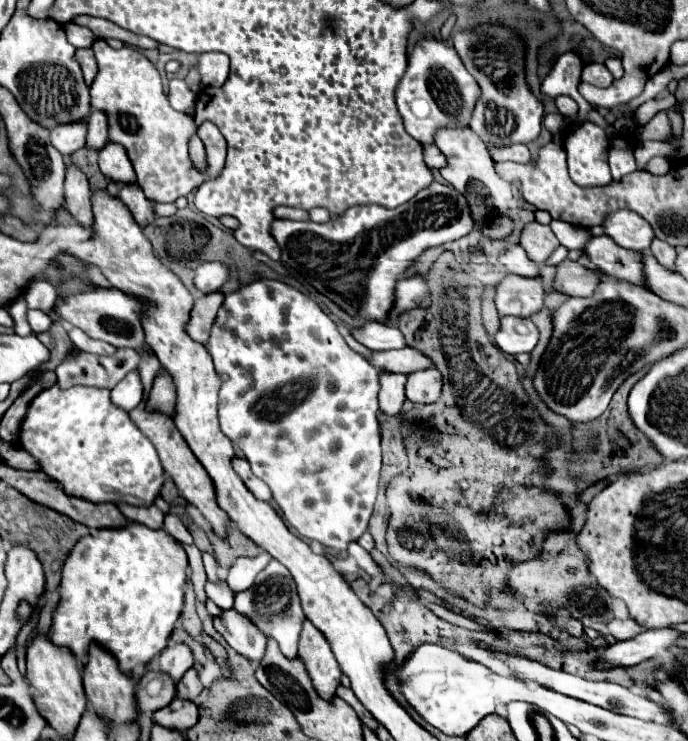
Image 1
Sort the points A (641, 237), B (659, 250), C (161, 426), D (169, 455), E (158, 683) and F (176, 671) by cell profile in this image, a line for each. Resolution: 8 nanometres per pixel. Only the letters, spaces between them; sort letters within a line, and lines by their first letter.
A
B
C D
E
F

